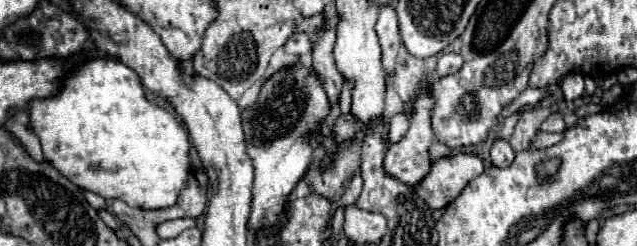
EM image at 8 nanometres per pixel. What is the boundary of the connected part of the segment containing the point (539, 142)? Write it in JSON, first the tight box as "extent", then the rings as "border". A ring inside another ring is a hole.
{"extent":[531,132,562,149],"border":[[[538,132],[535,139],[531,142],[531,146],[537,149],[542,149],[550,147],[550,145],[556,145],[560,139],[562,139],[560,133]]]}

